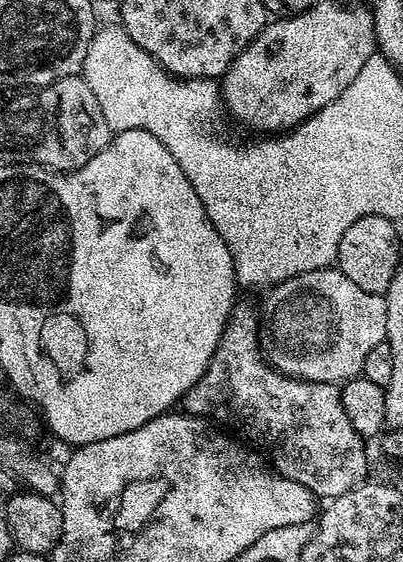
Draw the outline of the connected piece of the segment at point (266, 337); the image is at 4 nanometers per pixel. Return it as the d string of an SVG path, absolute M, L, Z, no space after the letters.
M338 268L327 270L315 270L314 272L302 272L298 276L288 278L285 282L279 282L277 286L271 287L264 298L264 307L258 310L258 333L260 335L260 353L264 355L265 362L274 370L281 374L288 375L289 378L300 378L304 382L330 382L333 384L343 384L349 378L359 378L364 373L366 355L375 348L376 345L385 342L386 336L386 300L382 294L365 292L363 288L358 288L346 277Z

